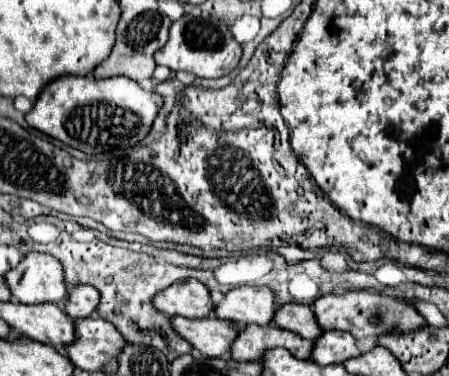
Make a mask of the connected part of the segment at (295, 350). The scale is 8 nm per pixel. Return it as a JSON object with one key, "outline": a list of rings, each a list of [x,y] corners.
{"outline":[[[249,324],[249,326],[243,326],[241,334],[237,334],[237,338],[233,340],[231,358],[233,360],[259,360],[267,348],[277,348],[277,346],[287,348],[299,360],[307,360],[311,356],[313,342],[277,326]]]}

